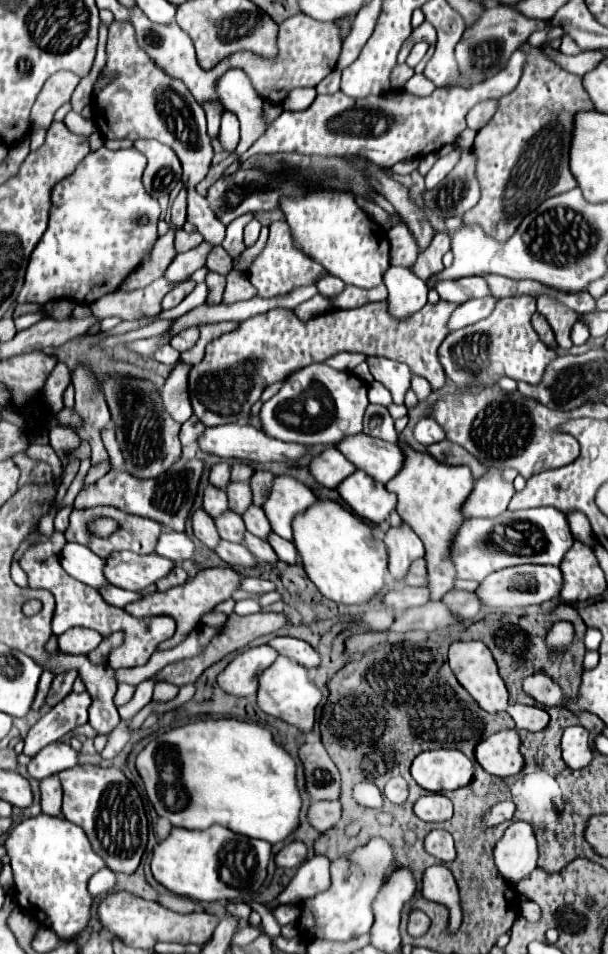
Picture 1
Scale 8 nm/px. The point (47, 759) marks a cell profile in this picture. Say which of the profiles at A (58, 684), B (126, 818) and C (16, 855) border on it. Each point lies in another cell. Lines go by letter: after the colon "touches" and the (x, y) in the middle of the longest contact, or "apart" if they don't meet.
A: apart
B: touches (68, 768)
C: apart

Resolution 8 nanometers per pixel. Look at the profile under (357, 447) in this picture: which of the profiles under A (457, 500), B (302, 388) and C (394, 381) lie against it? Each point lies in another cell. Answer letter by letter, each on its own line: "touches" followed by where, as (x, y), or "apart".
A: touches (401, 469)
B: touches (349, 436)
C: apart

